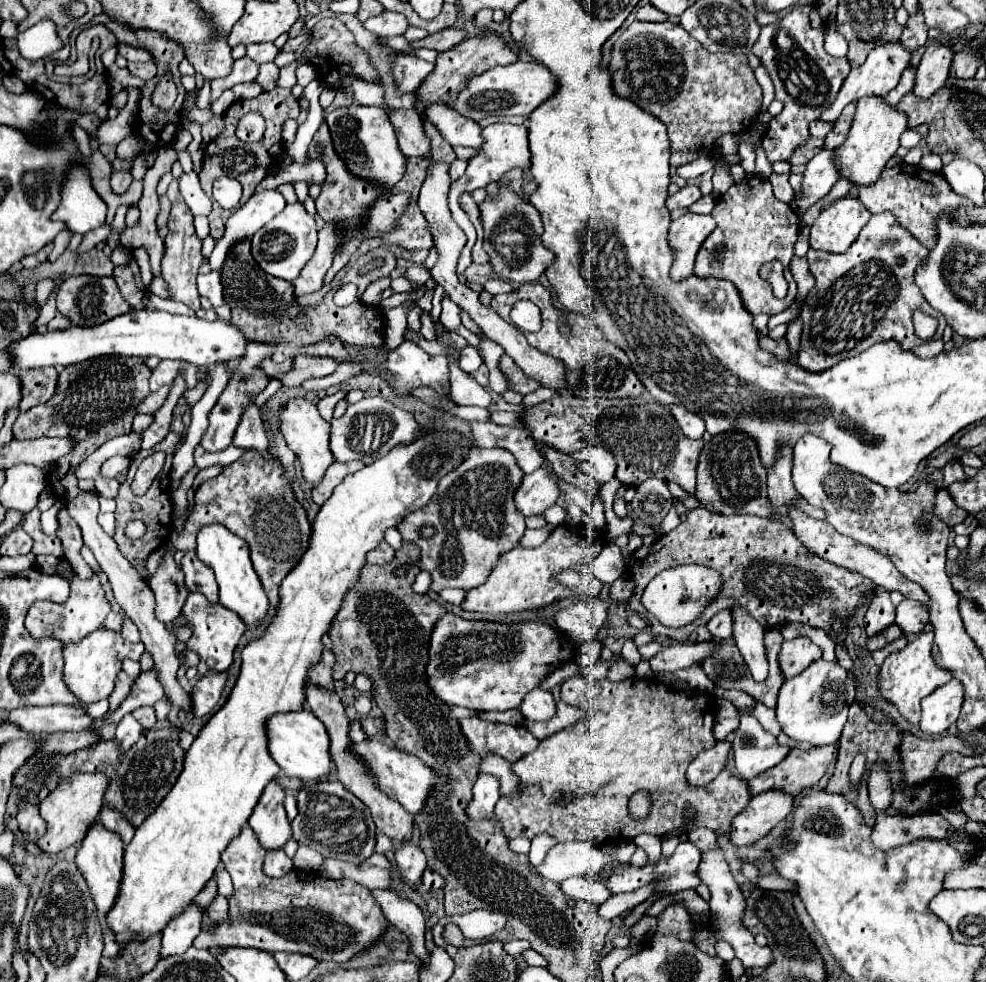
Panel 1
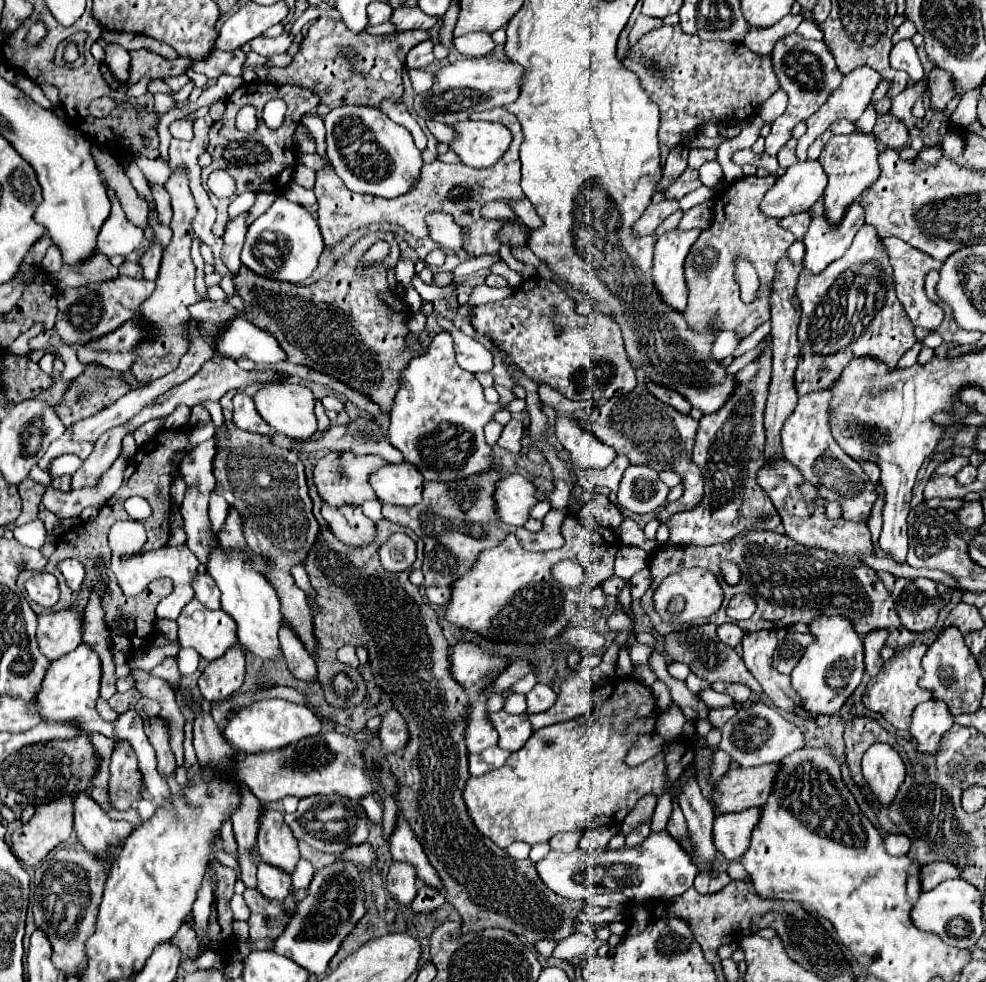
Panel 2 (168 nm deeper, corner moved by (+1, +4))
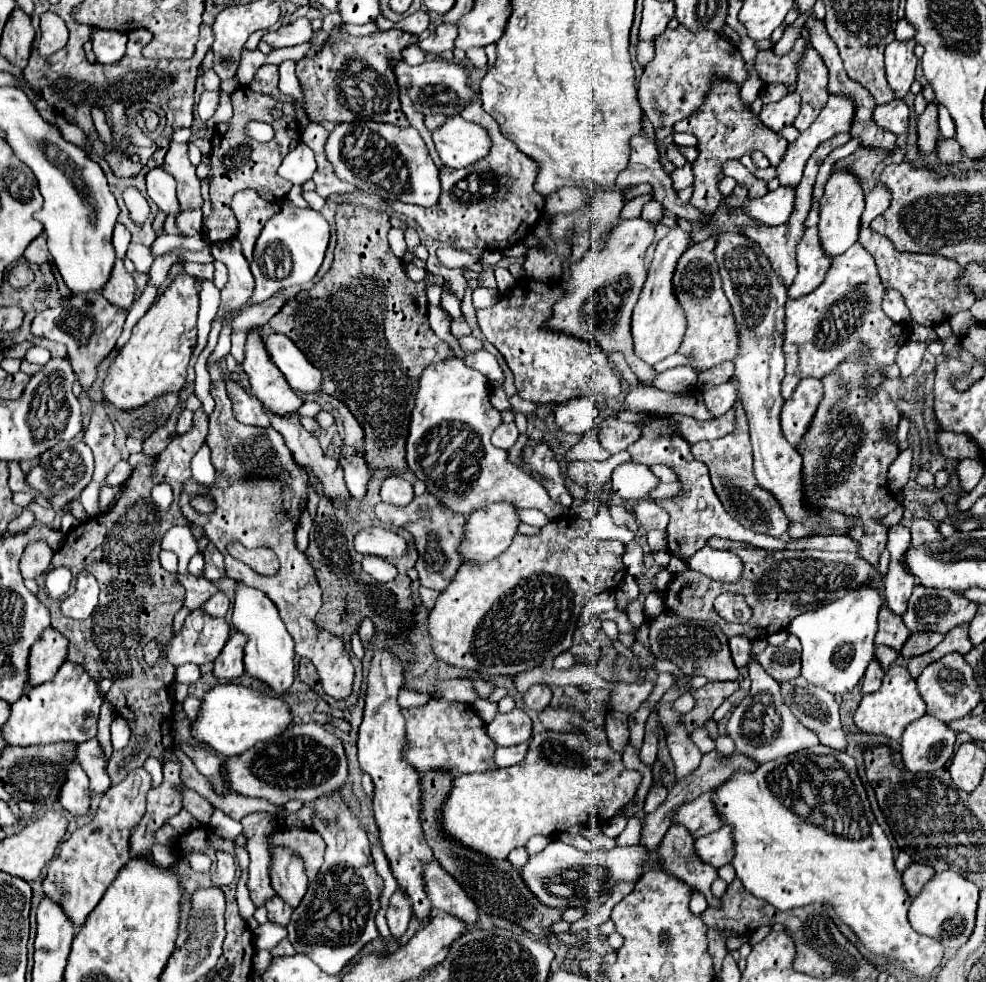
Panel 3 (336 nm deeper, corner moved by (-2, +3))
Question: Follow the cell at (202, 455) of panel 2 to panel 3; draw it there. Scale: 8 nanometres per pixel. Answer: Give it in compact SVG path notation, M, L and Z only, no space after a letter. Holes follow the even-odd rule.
M208 544L206 552L204 552L204 560L206 560L206 564L204 564L202 578L210 580L210 582L220 580L224 576L224 558L212 544Z

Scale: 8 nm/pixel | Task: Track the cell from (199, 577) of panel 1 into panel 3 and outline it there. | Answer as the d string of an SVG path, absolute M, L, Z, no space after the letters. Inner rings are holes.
M218 592L214 598L210 598L210 600L202 606L202 610L208 612L210 616L226 616L228 608L230 608L230 600L228 600L226 594L222 594L222 592Z

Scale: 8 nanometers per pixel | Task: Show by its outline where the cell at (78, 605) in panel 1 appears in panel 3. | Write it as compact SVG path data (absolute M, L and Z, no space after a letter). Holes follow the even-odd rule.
M46 628L30 648L26 688L34 688L52 680L64 662L66 662L66 638L62 638L62 634L54 632L52 628Z

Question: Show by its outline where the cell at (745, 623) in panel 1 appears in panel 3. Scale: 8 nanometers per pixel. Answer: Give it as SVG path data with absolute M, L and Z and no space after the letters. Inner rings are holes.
M802 676L790 682L780 682L780 686L784 702L800 722L818 734L820 744L844 752L848 742L838 720L836 698L830 692L812 686Z

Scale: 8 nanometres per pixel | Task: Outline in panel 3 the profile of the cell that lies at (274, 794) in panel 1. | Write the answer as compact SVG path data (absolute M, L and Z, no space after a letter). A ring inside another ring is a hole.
M274 848L274 860L272 860L272 886L276 894L290 906L296 908L306 890L308 890L308 878L304 874L302 860L292 852L284 848Z

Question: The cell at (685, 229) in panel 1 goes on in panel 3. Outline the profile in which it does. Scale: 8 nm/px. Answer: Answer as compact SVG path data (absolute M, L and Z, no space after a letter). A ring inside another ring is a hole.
M674 226L668 232L668 236L662 238L656 246L644 290L640 294L640 300L638 300L638 304L634 308L634 316L632 316L634 352L646 364L656 364L656 362L668 358L670 354L674 354L678 350L678 346L682 342L682 336L686 330L686 318L672 292L672 274L674 274L674 266L676 266L678 258L686 252L688 246L690 246L690 234L686 234L680 226Z

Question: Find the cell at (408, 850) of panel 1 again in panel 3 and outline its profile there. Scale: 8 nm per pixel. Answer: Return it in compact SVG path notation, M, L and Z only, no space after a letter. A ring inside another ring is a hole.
M396 890L392 894L390 906L386 910L388 928L390 928L390 932L392 932L392 936L396 940L406 932L410 918L412 918L412 914L410 914L410 902L406 902L406 894L402 894L400 890Z

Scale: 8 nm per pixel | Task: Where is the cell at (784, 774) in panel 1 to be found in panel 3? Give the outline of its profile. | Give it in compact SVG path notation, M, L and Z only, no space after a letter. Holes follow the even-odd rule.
M712 792L700 794L696 800L682 804L676 810L672 824L684 826L692 834L692 838L700 838L716 832L722 826L722 820L718 820L718 814L710 804L710 798L712 798Z

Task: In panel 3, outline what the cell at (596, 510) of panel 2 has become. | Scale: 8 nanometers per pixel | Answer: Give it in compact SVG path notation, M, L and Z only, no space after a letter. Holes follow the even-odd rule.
M612 506L612 508L610 508L610 516L612 516L612 520L614 520L616 524L626 526L626 528L632 530L634 534L638 532L638 524L636 524L634 516L632 516L626 508L622 508L622 506Z

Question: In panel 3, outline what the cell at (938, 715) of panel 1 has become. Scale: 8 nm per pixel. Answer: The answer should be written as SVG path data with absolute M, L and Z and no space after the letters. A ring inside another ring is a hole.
M924 714L924 718L908 724L902 734L900 754L904 768L912 774L944 768L954 754L954 742L956 734L944 722Z

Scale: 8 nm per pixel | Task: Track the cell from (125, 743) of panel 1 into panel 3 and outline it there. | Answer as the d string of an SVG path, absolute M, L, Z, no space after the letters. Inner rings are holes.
M136 768L122 784L108 788L92 822L84 828L76 828L60 846L58 856L52 858L48 866L48 878L44 880L44 896L50 894L54 900L62 902L62 908L66 914L70 914L70 920L76 928L82 926L108 886L116 880L118 870L128 862L126 846L130 844L134 826L138 826L144 814L150 782L150 774L144 768Z

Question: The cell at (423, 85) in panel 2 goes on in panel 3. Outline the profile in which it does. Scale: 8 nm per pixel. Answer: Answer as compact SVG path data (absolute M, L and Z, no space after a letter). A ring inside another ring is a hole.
M410 44L408 48L404 48L404 50L402 50L402 58L404 58L410 66L414 66L414 64L424 62L424 60L426 60L426 54L424 54L424 52L420 52L416 44Z

